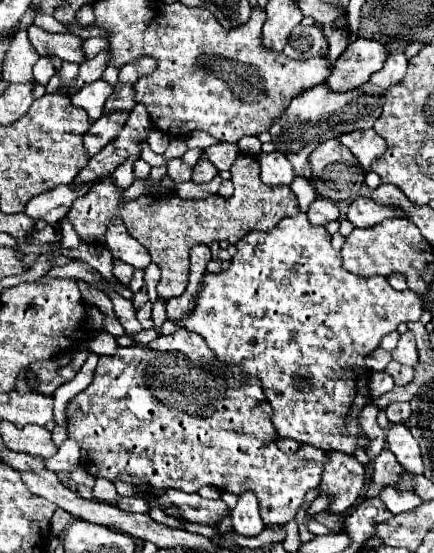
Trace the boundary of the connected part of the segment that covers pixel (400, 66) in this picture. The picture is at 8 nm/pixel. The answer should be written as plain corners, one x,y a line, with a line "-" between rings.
391,54
387,60
385,60
385,66
375,72
369,82
381,86
383,90
399,84
405,76
405,70
407,70
407,56
405,54

